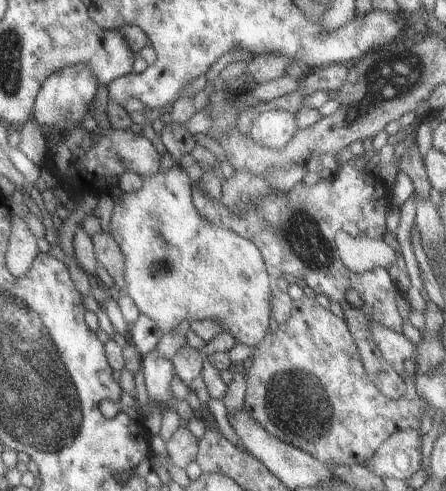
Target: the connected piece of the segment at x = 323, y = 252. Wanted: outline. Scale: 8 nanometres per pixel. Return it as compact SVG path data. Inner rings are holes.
M345 162L336 167L336 171L330 179L321 178L313 186L305 186L302 182L295 183L287 193L274 191L265 197L261 197L257 205L246 207L244 212L239 216L235 216L232 212L229 212L220 200L213 201L207 197L198 187L198 182L193 182L190 188L190 195L195 210L203 219L207 219L213 226L221 227L250 240L259 249L266 273L272 282L280 275L293 276L293 278L303 280L317 295L326 296L331 302L337 302L342 308L342 319L346 322L348 331L356 344L362 367L368 379L373 383L373 386L389 400L397 400L404 393L406 384L403 378L383 358L378 346L370 337L369 332L370 320L393 332L401 332L402 322L398 317L397 306L395 305L395 295L398 292L397 286L383 267L373 267L365 272L352 273L348 268L344 267L333 246L334 234L339 231L353 238L383 238L386 230L384 225L385 215L387 209L391 206L391 189L387 188L378 176L365 170L358 171L348 162ZM345 290L356 290L360 294L363 302L361 310L350 308L349 304L343 298L343 292Z

